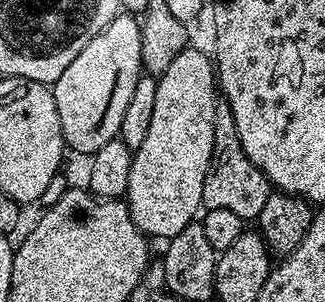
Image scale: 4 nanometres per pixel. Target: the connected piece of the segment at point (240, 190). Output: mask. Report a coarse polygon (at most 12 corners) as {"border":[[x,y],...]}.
{"border":[[216,100],[202,208],[259,218],[271,182],[245,155],[229,103]]}

